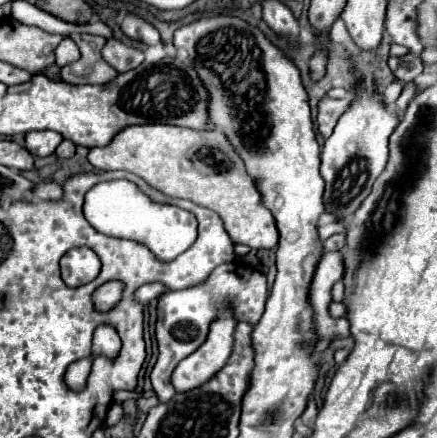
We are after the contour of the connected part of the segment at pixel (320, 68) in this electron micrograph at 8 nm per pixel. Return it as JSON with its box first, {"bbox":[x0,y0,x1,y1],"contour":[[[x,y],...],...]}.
{"bbox":[310,49,326,79],"contour":[[[320,49],[320,51],[312,57],[312,61],[310,61],[310,69],[312,69],[312,77],[314,77],[314,79],[320,79],[320,77],[324,75],[324,65],[326,65],[326,51]]]}

